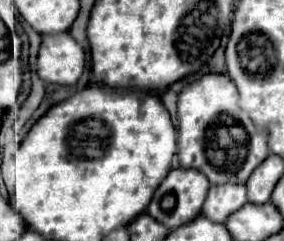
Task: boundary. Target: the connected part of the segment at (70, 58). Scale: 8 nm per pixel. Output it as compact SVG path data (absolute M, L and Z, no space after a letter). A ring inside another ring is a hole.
M45 34L37 54L37 74L43 82L75 84L83 74L85 52L81 44L69 34Z

